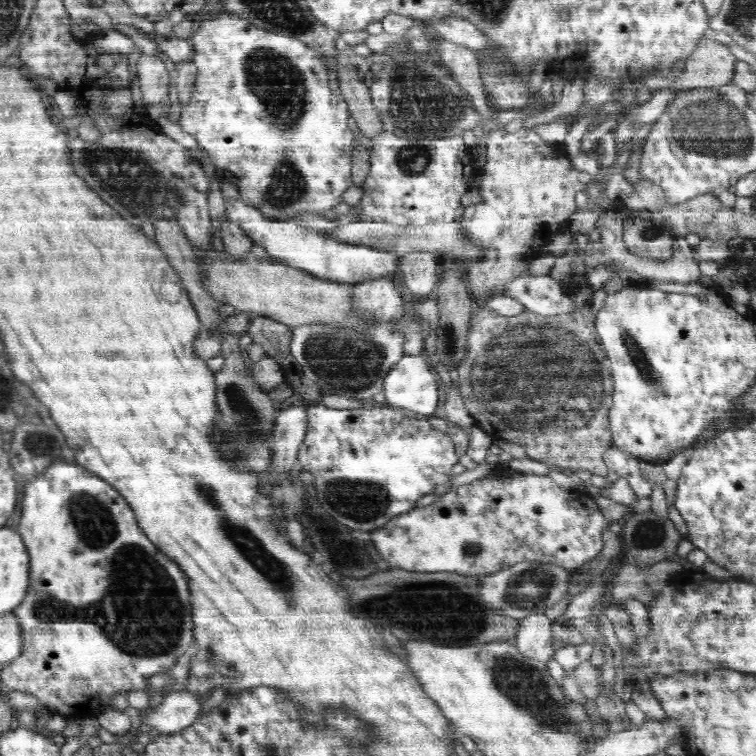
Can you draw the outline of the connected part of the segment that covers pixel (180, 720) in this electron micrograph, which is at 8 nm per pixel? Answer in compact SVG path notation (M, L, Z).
M188 690L166 693L158 708L141 710L143 722L152 725L154 732L175 733L188 728L198 717L202 702Z

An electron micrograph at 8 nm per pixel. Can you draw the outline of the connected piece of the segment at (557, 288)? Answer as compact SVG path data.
M549 274L520 275L503 288L503 294L520 302L526 311L544 317L566 315L578 310L576 302L568 298L573 294L566 292L561 283L552 279Z

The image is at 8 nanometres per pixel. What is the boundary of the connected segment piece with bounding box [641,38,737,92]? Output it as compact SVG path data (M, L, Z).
M702 38L696 44L694 52L685 61L684 69L679 76L668 77L662 74L648 74L641 78L641 82L652 92L660 88L673 88L673 90L687 91L695 88L712 88L724 86L731 82L735 73L736 57L732 55L728 45L720 44L714 39Z

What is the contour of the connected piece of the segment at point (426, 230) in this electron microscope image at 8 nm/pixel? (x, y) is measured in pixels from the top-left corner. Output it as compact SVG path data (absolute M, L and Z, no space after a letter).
M355 221L345 225L338 225L334 230L324 233L326 237L338 239L344 243L355 243L358 245L366 245L374 247L381 251L396 253L396 255L404 256L410 252L430 252L438 255L439 259L463 258L463 260L478 260L482 256L484 249L476 245L472 245L468 241L468 237L464 235L464 229L458 221L451 223L432 222L422 226L400 226L391 222L364 222Z

